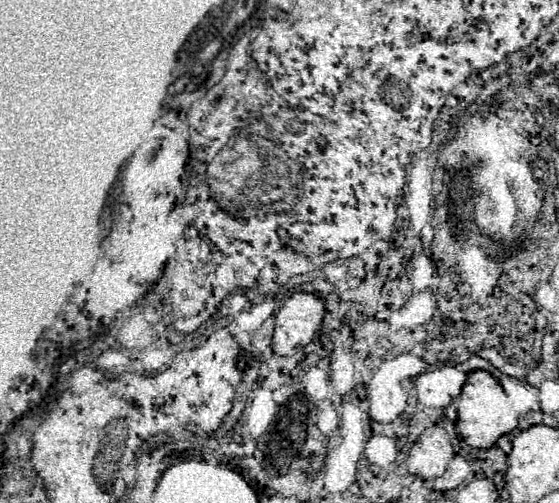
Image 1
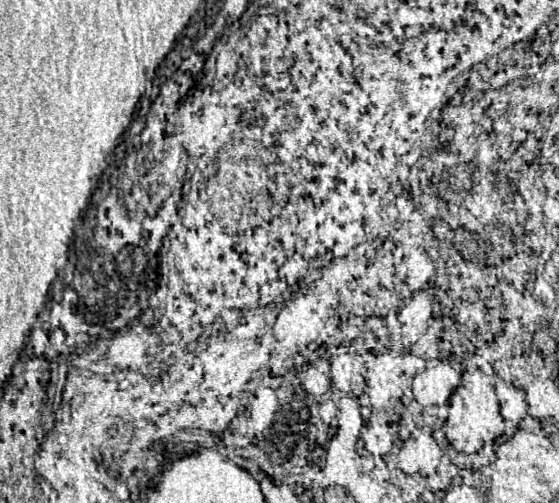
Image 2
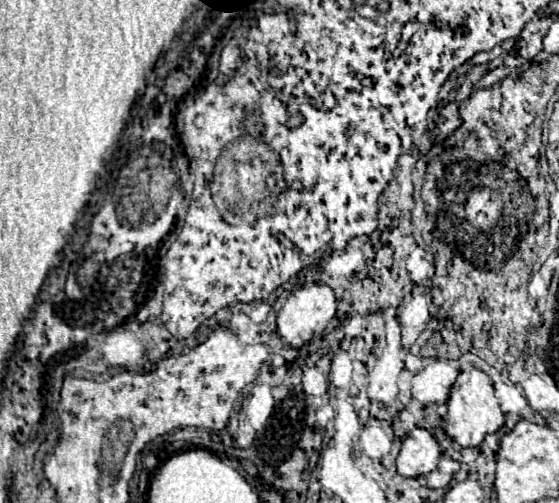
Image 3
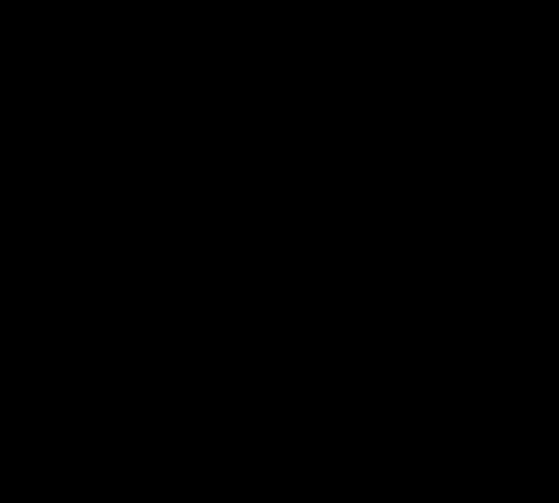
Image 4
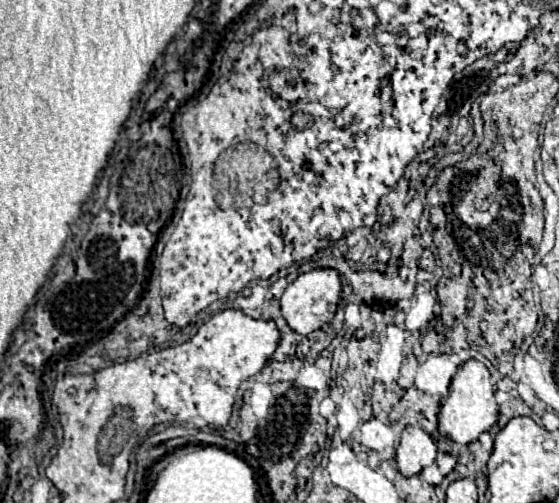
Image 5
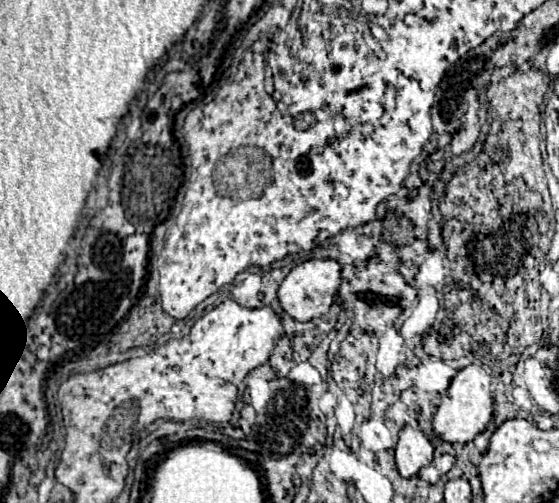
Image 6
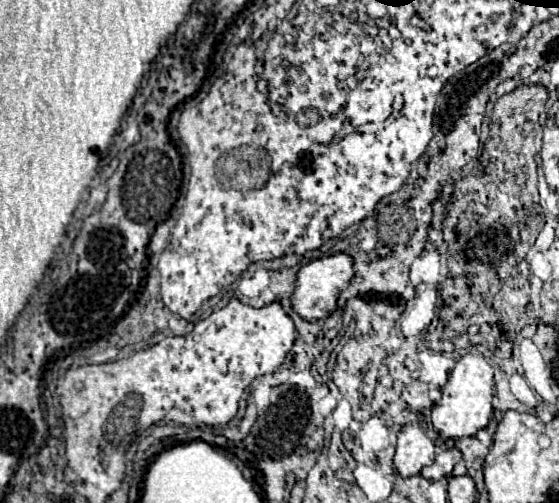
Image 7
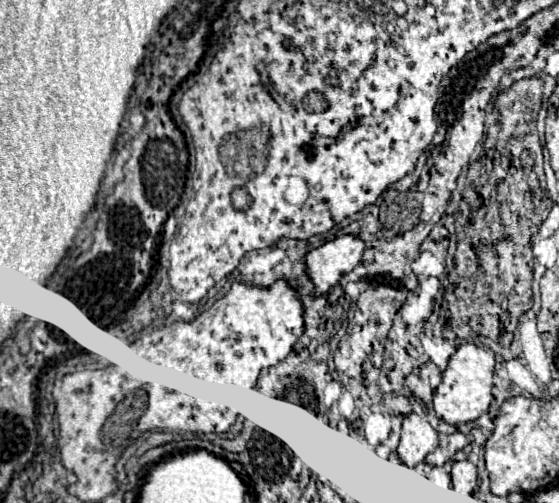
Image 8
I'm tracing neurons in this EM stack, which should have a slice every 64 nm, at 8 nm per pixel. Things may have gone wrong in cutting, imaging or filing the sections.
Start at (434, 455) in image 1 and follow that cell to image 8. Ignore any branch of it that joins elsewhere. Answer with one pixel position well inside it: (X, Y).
(417, 439)

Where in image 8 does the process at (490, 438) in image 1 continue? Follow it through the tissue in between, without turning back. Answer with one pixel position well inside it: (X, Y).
(466, 393)

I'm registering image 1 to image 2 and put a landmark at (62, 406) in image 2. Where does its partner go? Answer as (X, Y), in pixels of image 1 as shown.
(66, 404)

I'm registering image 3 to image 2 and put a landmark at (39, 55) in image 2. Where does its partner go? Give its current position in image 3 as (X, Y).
(32, 54)

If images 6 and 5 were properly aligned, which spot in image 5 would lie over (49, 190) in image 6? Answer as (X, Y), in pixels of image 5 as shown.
(45, 192)

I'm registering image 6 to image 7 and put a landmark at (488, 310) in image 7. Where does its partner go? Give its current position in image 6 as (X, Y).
(494, 322)

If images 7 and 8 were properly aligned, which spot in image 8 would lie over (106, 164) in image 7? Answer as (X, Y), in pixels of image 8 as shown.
(121, 148)

